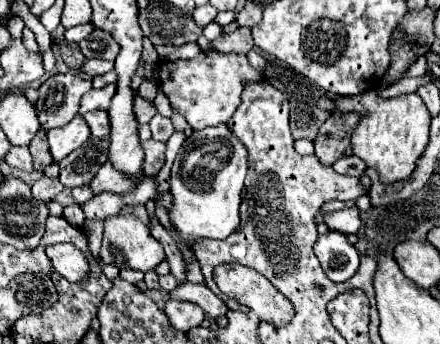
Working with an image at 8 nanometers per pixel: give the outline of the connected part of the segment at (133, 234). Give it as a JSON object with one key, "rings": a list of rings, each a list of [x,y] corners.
{"rings":[[[132,214],[112,216],[104,220],[104,240],[102,240],[100,258],[106,264],[118,266],[118,268],[132,268],[132,270],[140,270],[146,274],[164,260],[164,248],[136,216]]]}

